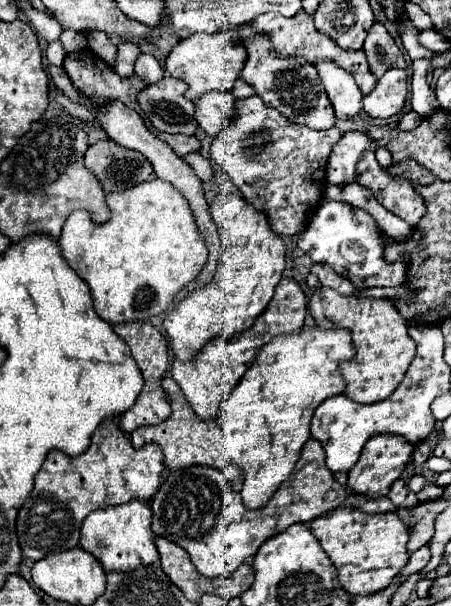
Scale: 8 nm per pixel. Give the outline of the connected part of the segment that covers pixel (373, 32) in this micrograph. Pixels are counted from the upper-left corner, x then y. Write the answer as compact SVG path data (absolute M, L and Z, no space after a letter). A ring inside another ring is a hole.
M375 22L363 44L371 72L381 78L389 68L405 68L405 58L397 48L393 36L381 22Z

